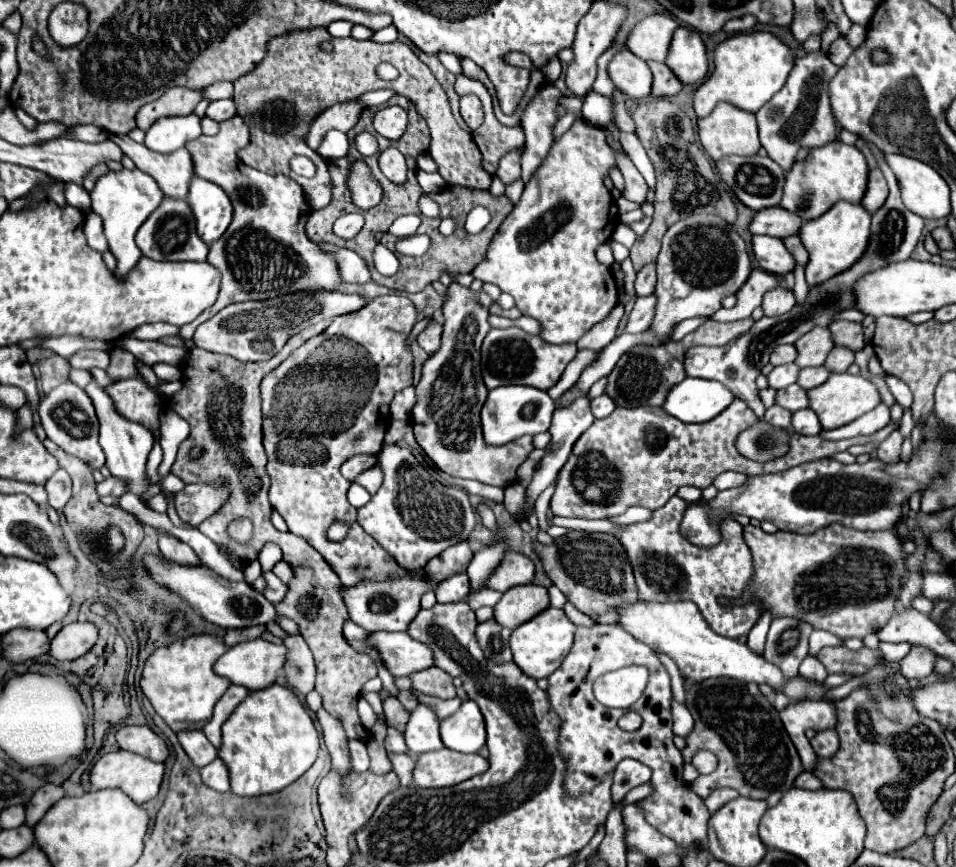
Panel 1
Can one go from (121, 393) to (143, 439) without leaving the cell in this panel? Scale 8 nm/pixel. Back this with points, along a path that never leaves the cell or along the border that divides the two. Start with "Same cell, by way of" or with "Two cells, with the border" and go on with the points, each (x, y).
Two cells, with the border (105, 388), (108, 395), (112, 398), (116, 409), (124, 417), (140, 422), (152, 431)

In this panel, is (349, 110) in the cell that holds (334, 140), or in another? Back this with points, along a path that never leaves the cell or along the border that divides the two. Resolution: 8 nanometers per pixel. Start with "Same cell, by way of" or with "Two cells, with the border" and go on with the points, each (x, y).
Two cells, with the border (317, 150), (320, 148), (328, 131), (337, 129), (347, 134)

